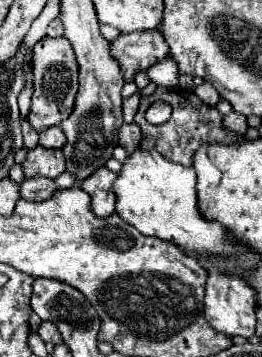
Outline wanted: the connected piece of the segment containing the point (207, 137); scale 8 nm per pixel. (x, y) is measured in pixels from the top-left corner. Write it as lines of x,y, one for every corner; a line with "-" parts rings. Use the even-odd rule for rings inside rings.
159,86
151,96
143,96
141,98
141,104
139,104
139,110
135,114
135,122
141,126
141,148
143,150
159,150
167,160
171,162
177,162
177,164
183,164
183,166
191,166
191,160
193,160
193,152
201,146
201,144
235,144
235,142
241,142
245,140
243,134
235,134
231,130
227,130
223,126
223,114
219,114
213,106
207,106
203,104
193,92
177,92
177,90
171,90
171,88
165,88
165,86
-
157,100
163,100
167,104
171,104
173,108
173,114
171,118
165,122
165,124
159,124
159,126
153,126
145,120
145,110
157,102

